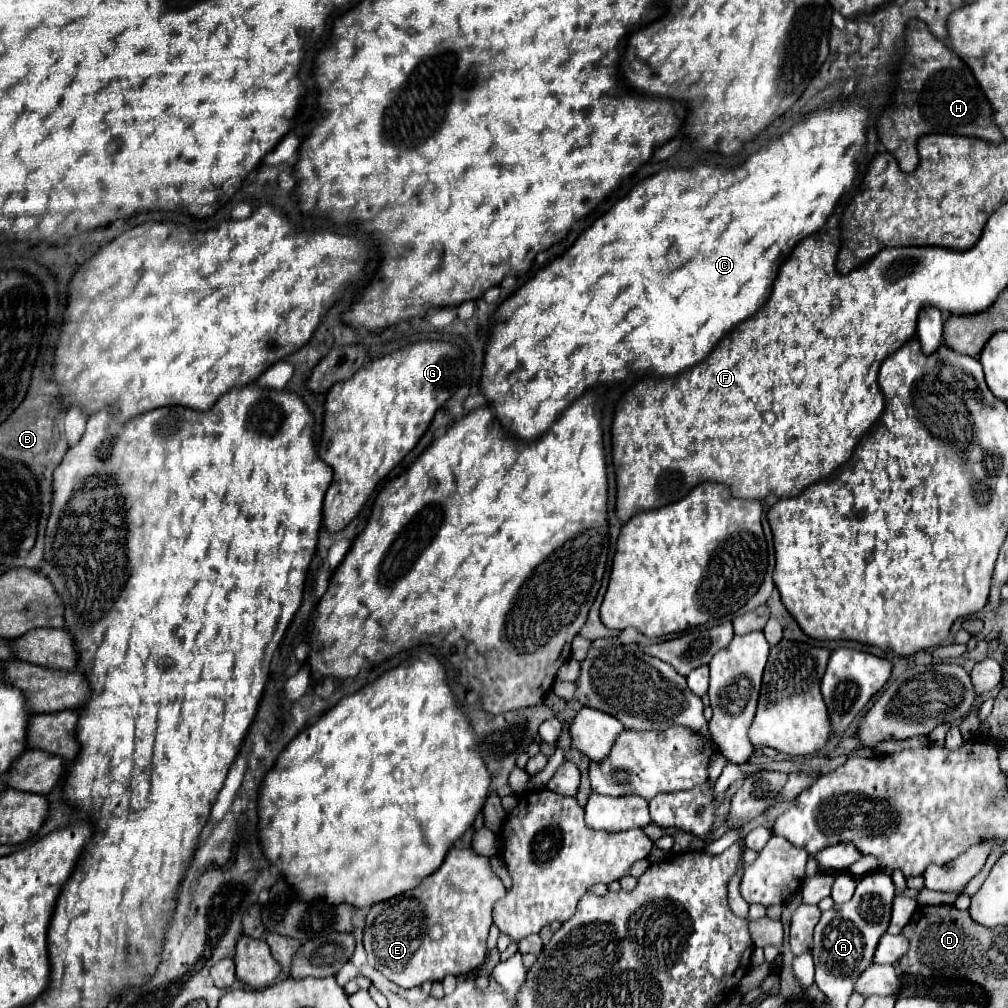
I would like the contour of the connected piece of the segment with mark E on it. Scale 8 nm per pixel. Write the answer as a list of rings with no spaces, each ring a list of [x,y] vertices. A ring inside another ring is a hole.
[[[451,847],[443,865],[419,887],[369,909],[363,933],[369,963],[405,989],[477,969],[487,957],[485,941],[493,925],[493,903],[503,895],[505,887],[491,871],[487,857],[477,855],[471,847]]]

